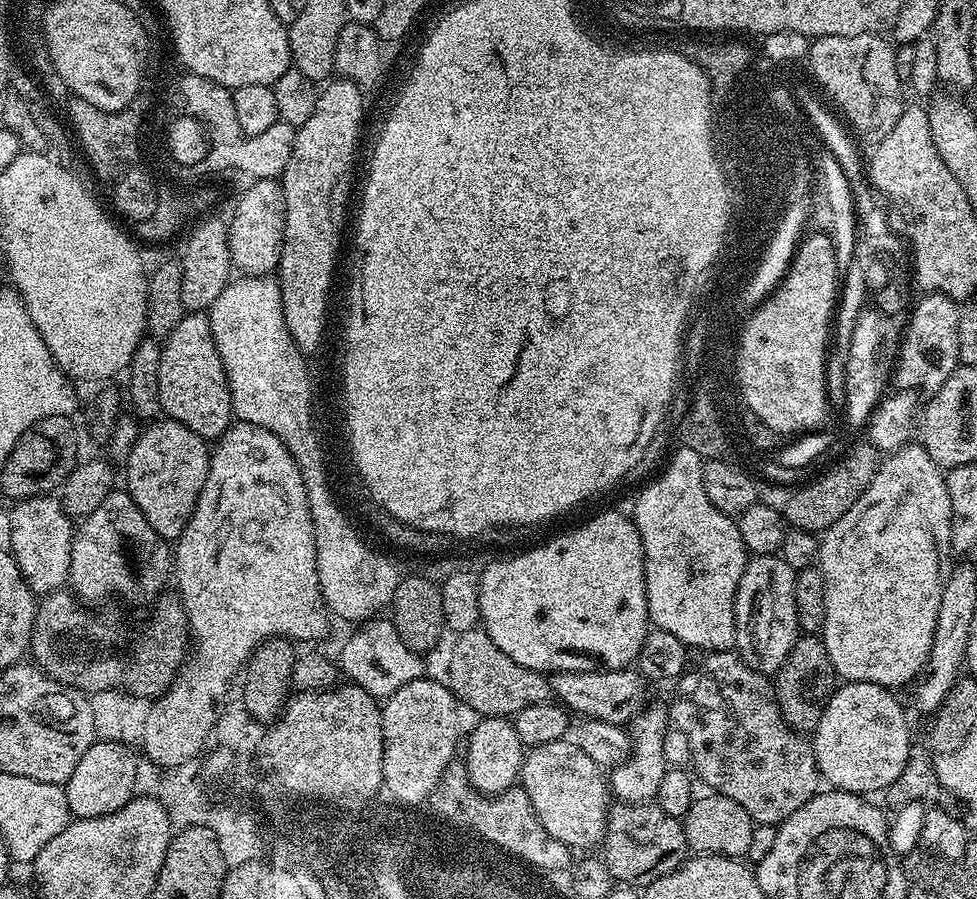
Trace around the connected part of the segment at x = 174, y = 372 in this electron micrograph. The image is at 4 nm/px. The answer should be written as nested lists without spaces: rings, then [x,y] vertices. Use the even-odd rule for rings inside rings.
[[[185,314],[172,333],[163,337],[158,366],[158,394],[163,415],[169,420],[182,422],[182,426],[194,430],[194,434],[204,437],[205,441],[215,441],[233,423],[230,386],[226,382],[226,370],[222,366],[207,315]]]

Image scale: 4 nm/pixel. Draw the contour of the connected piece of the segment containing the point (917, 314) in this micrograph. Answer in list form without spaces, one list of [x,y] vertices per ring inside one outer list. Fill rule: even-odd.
[[[941,292],[921,295],[916,309],[907,317],[907,328],[900,343],[900,353],[896,361],[894,380],[901,389],[911,390],[917,394],[936,392],[946,378],[957,368],[958,322],[961,305]]]

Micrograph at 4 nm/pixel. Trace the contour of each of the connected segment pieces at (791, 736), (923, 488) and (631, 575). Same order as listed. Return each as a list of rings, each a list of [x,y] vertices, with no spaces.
[[[729,650],[727,652],[709,651],[705,656],[708,657],[706,657],[705,660],[702,661],[696,669],[694,669],[695,667],[693,667],[691,670],[685,671],[684,675],[681,676],[679,680],[675,681],[674,688],[676,688],[676,697],[673,698],[672,704],[670,703],[671,723],[674,725],[675,731],[677,728],[677,730],[680,731],[682,735],[684,735],[684,740],[686,743],[688,743],[689,750],[692,751],[692,764],[694,767],[696,767],[697,772],[695,772],[695,775],[698,777],[698,780],[698,775],[700,775],[701,782],[704,783],[706,787],[708,787],[705,789],[711,790],[713,793],[715,793],[715,795],[725,796],[726,798],[730,798],[734,802],[738,802],[738,806],[742,806],[742,810],[746,810],[746,814],[750,814],[750,818],[756,824],[774,824],[779,826],[783,822],[783,820],[785,820],[786,818],[790,818],[790,814],[794,814],[794,810],[798,810],[798,806],[806,806],[806,802],[810,802],[810,798],[816,795],[818,789],[821,787],[822,777],[820,775],[820,771],[818,770],[818,766],[816,765],[816,755],[814,754],[814,750],[812,749],[811,739],[809,739],[807,735],[797,732],[796,729],[791,728],[787,724],[787,722],[785,722],[784,716],[782,713],[780,713],[780,707],[778,706],[778,702],[776,701],[776,689],[774,687],[773,681],[769,679],[769,677],[765,675],[765,673],[754,670],[751,666],[749,666],[748,663],[745,662],[745,660],[740,659],[739,655],[737,655],[737,653],[732,650]]]
[[[909,442],[891,453],[864,493],[819,537],[818,567],[826,582],[826,622],[822,639],[837,677],[844,682],[874,682],[897,690],[916,679],[934,638],[938,602],[946,579],[944,555],[952,542],[952,511],[945,473],[926,454],[924,445]]]
[[[614,515],[614,520],[612,520],[612,518],[610,518],[610,520],[608,520],[608,518],[606,518],[606,520],[600,520],[600,521],[596,521],[596,528],[584,528],[584,529],[583,529],[583,530],[581,530],[581,531],[580,531],[580,532],[579,532],[579,533],[578,533],[578,535],[576,535],[576,536],[567,536],[567,537],[565,537],[565,539],[564,539],[564,541],[562,541],[562,542],[557,542],[557,543],[556,543],[556,544],[552,544],[552,545],[549,545],[549,546],[548,546],[548,549],[547,549],[547,550],[542,550],[542,551],[540,551],[540,552],[535,552],[535,553],[532,553],[532,556],[531,556],[531,558],[522,558],[522,559],[520,559],[520,560],[516,560],[516,559],[515,559],[515,558],[514,558],[514,557],[513,557],[513,556],[512,556],[512,554],[508,554],[508,555],[505,555],[505,558],[504,558],[504,564],[492,564],[492,565],[490,565],[490,566],[489,566],[489,568],[488,568],[488,569],[486,569],[486,570],[485,570],[485,572],[483,572],[483,571],[481,571],[481,572],[480,572],[480,573],[479,573],[479,578],[480,578],[480,624],[481,624],[481,625],[482,625],[482,627],[483,627],[483,629],[484,629],[484,632],[485,632],[485,633],[486,633],[486,635],[488,635],[488,636],[489,636],[489,638],[491,638],[491,640],[492,640],[492,641],[493,641],[493,642],[494,642],[494,646],[498,646],[498,650],[502,650],[502,654],[506,654],[506,658],[514,658],[514,662],[518,662],[518,666],[522,666],[522,667],[523,667],[523,668],[529,668],[529,669],[530,669],[530,670],[534,670],[534,671],[535,671],[535,672],[543,672],[543,673],[545,673],[545,674],[548,674],[548,673],[551,673],[551,672],[552,672],[552,671],[553,671],[553,670],[563,670],[563,669],[566,669],[566,668],[574,668],[574,669],[577,669],[577,670],[583,670],[583,671],[586,671],[586,672],[595,672],[595,671],[597,671],[597,670],[603,670],[603,669],[605,669],[605,668],[609,668],[609,669],[610,669],[610,670],[618,670],[618,669],[619,669],[619,668],[627,668],[627,667],[629,667],[629,665],[631,665],[631,664],[632,664],[632,663],[633,663],[633,661],[635,661],[635,660],[636,660],[636,659],[637,659],[637,657],[639,657],[639,655],[640,655],[640,651],[641,651],[641,650],[642,650],[642,642],[643,642],[643,641],[644,641],[644,639],[645,639],[645,638],[646,638],[646,634],[647,634],[647,633],[648,633],[648,632],[649,632],[649,630],[650,630],[650,621],[649,621],[649,618],[648,618],[648,603],[647,603],[647,602],[646,602],[646,578],[645,578],[645,577],[644,577],[644,547],[643,547],[643,546],[642,546],[642,538],[639,538],[639,540],[636,540],[636,532],[635,532],[635,531],[634,531],[634,530],[633,530],[633,529],[631,529],[631,528],[630,528],[630,527],[629,527],[629,523],[628,523],[628,522],[627,522],[627,520],[625,520],[625,519],[621,519],[621,520],[616,520],[616,515]]]

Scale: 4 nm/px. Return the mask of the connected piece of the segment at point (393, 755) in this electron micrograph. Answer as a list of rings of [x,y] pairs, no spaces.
[[[428,679],[402,686],[383,701],[380,713],[385,758],[383,791],[403,806],[420,806],[427,801],[456,752],[458,701],[447,683]]]

